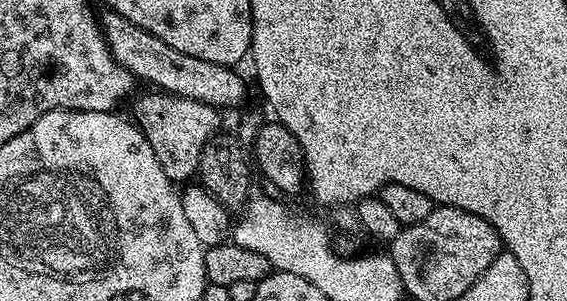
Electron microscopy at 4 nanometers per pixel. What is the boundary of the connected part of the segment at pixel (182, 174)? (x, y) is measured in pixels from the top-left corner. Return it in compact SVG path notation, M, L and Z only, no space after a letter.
M146 92L150 93L133 98L133 101L135 100L134 114L132 114L134 124L142 130L142 134L156 151L156 159L160 159L160 167L164 167L164 175L168 175L170 181L193 182L204 147L221 130L218 128L222 125L223 114L208 103L175 97L173 93Z

